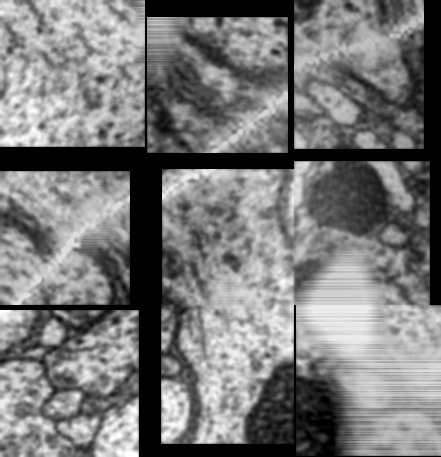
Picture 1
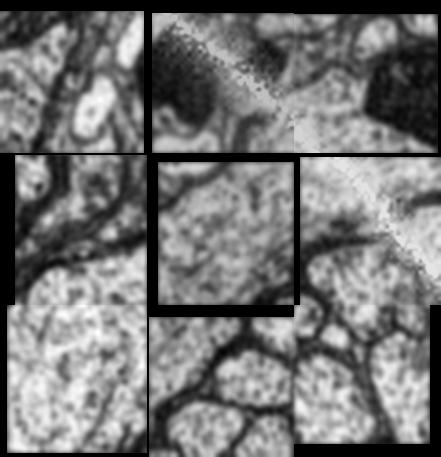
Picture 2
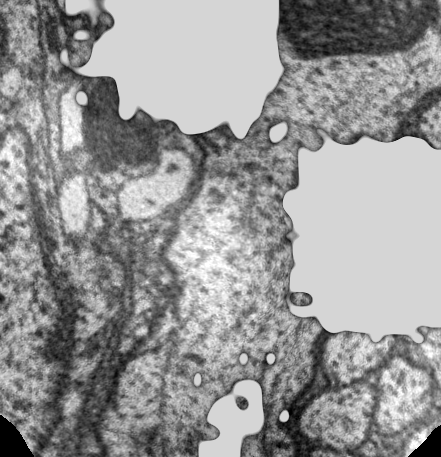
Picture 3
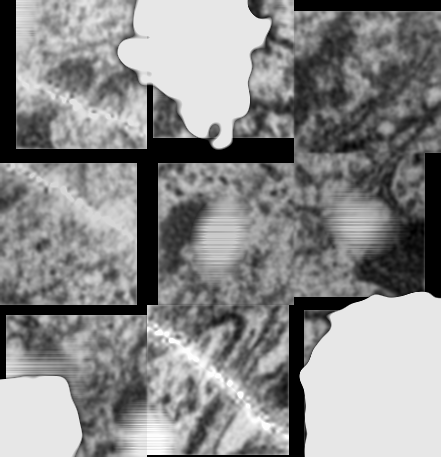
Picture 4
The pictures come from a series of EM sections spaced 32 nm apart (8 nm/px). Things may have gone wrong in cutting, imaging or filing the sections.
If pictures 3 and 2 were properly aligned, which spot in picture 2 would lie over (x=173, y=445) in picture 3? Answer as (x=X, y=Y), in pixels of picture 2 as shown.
(x=45, y=356)

